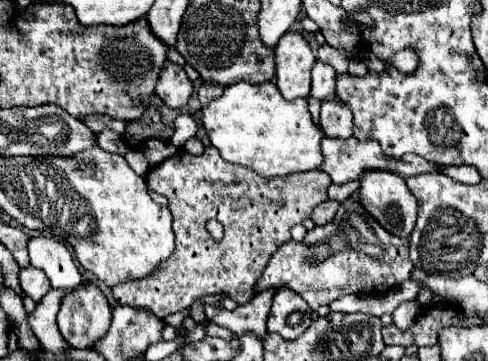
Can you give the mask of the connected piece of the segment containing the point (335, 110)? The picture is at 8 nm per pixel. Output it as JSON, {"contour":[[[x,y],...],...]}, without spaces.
{"contour":[[[321,101],[321,127],[329,137],[353,135],[353,113],[343,101]]]}

